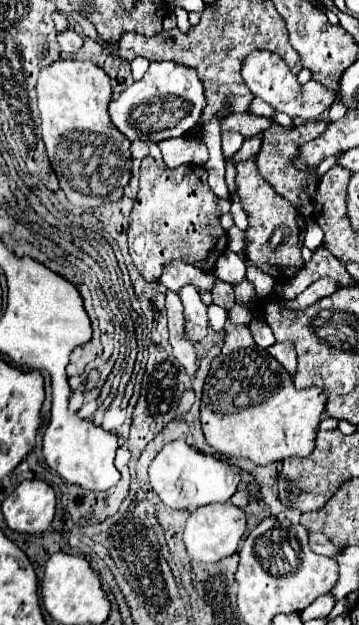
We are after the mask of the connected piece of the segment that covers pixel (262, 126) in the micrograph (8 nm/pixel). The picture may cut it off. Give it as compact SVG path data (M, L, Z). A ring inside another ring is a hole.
M234 114L234 116L226 116L226 120L222 120L220 128L222 132L240 132L244 138L254 138L256 134L262 134L266 128L270 128L272 118L264 118L264 116L256 116L256 114Z

